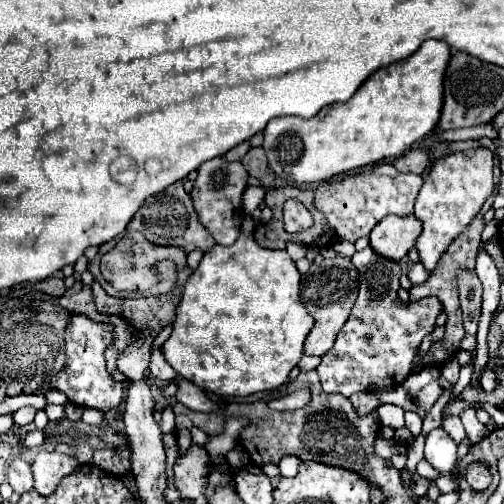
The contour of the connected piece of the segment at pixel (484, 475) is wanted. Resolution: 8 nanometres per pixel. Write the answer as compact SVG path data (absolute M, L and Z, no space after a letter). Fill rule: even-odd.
M472 462L466 468L466 481L476 491L484 491L492 484L492 472L486 462Z

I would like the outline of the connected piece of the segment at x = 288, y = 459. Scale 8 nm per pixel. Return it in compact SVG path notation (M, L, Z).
M284 456L279 462L282 477L294 477L298 473L299 460L295 456Z

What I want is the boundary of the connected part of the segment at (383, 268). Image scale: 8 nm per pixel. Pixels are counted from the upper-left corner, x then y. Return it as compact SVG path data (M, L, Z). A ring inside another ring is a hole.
M366 248L362 252L356 252L352 256L352 264L360 272L358 300L356 300L356 304L352 308L352 316L354 318L346 320L344 328L336 336L336 342L334 342L332 350L322 356L322 362L316 368L316 372L320 376L324 392L338 392L338 394L344 394L344 396L350 396L350 394L354 394L358 390L374 392L374 390L398 388L410 376L412 358L416 356L416 350L418 350L422 338L434 330L434 322L436 322L436 316L442 312L442 304L434 296L432 298L424 298L424 302L414 302L414 304L400 302L400 298L396 296L398 286L400 286L398 278L402 274L400 272L400 264L378 256L370 248Z

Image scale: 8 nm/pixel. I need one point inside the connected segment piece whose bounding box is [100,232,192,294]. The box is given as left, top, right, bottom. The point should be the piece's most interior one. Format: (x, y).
(129, 266)

